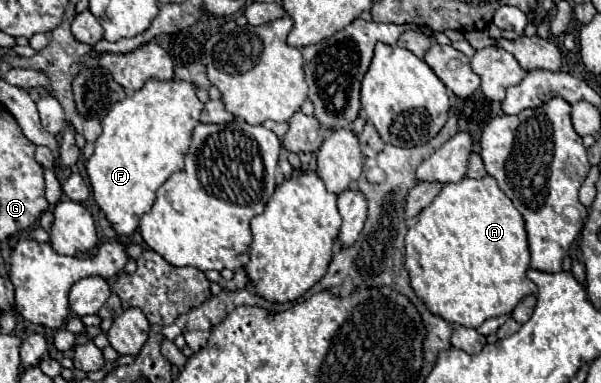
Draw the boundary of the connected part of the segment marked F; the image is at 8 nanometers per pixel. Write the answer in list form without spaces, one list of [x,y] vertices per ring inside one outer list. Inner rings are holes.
[[[149,80],[141,90],[127,96],[123,102],[117,102],[109,114],[101,120],[103,132],[95,142],[95,152],[87,160],[87,176],[93,190],[93,200],[99,210],[109,220],[111,228],[119,236],[133,236],[139,220],[145,212],[151,210],[155,202],[155,190],[173,174],[183,168],[183,158],[191,142],[191,130],[199,124],[203,104],[195,96],[195,86],[189,82],[157,82]]]

